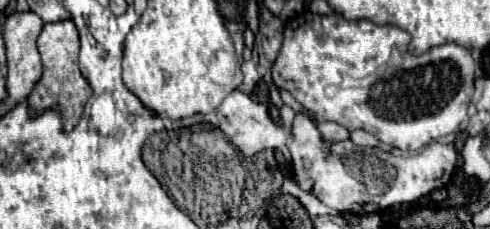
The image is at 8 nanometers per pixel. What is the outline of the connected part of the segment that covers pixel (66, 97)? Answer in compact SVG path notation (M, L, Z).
M71 20L45 24L39 38L37 38L37 50L39 50L41 60L43 60L43 76L27 98L29 112L35 118L45 110L55 108L63 114L63 128L73 130L79 124L85 102L93 96L93 90L91 90L89 82L83 78L83 74L79 72L79 66L77 66L79 34L75 30L75 24Z

